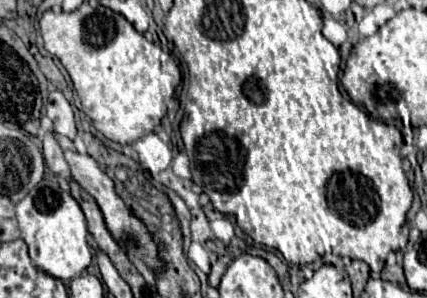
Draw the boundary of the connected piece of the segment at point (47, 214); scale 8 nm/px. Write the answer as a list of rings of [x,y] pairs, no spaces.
[[[41,180],[19,204],[17,220],[21,238],[29,246],[33,264],[59,280],[71,280],[91,266],[91,248],[87,242],[89,230],[77,200],[59,188],[55,180]]]

